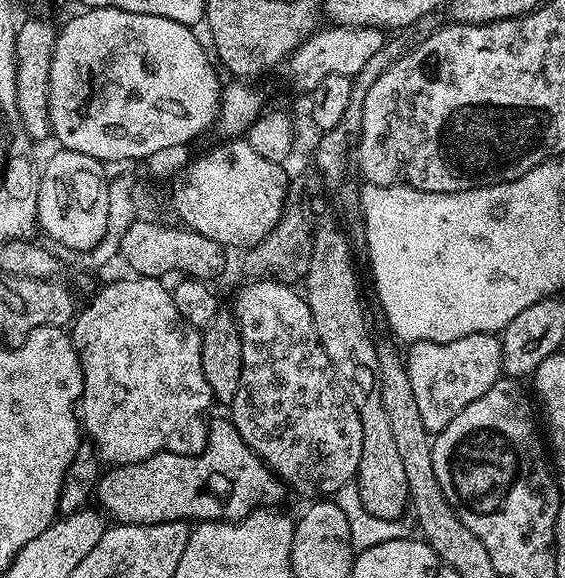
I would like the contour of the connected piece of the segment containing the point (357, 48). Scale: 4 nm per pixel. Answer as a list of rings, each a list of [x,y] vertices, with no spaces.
[[[326,25],[306,38],[300,46],[285,60],[286,79],[294,91],[309,93],[324,81],[324,77],[333,75],[349,75],[353,77],[360,73],[364,61],[380,49],[384,35],[376,27],[339,27],[337,25]]]

